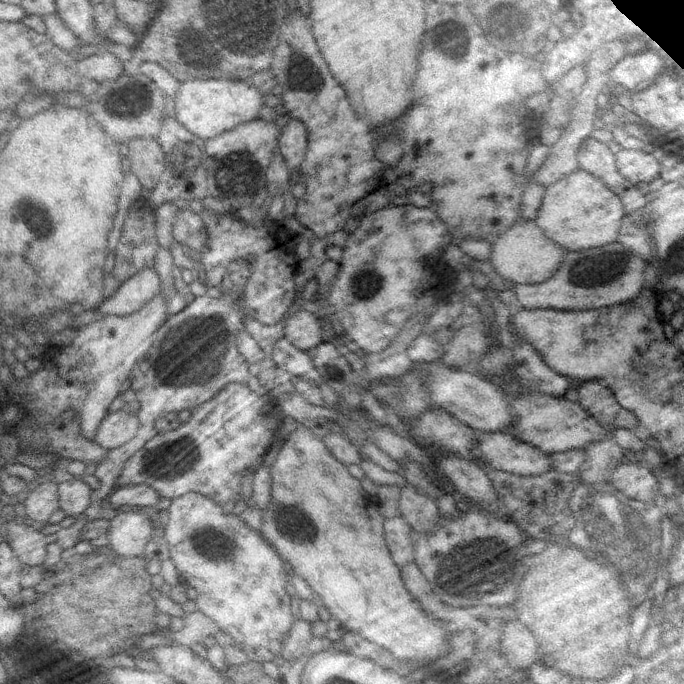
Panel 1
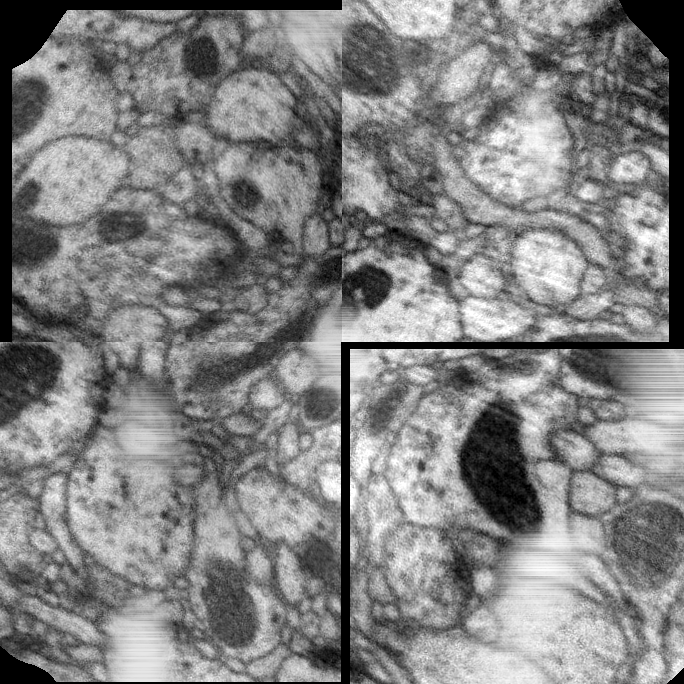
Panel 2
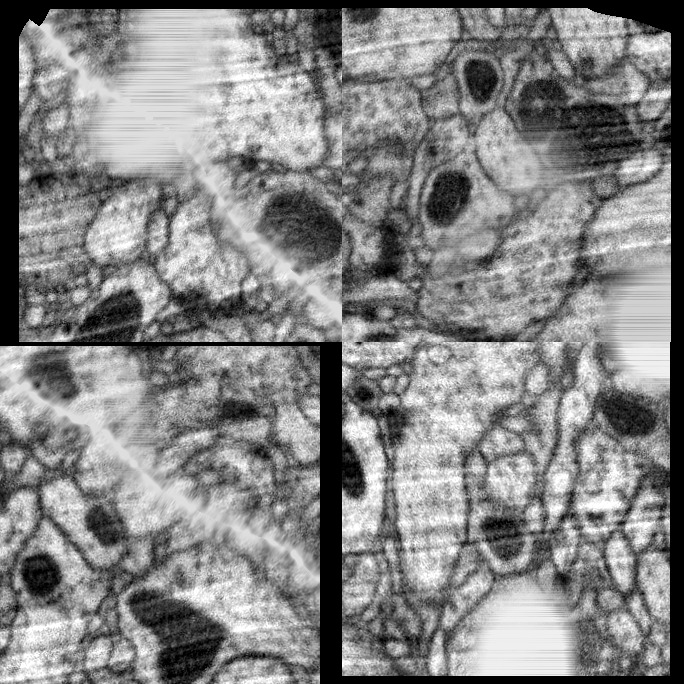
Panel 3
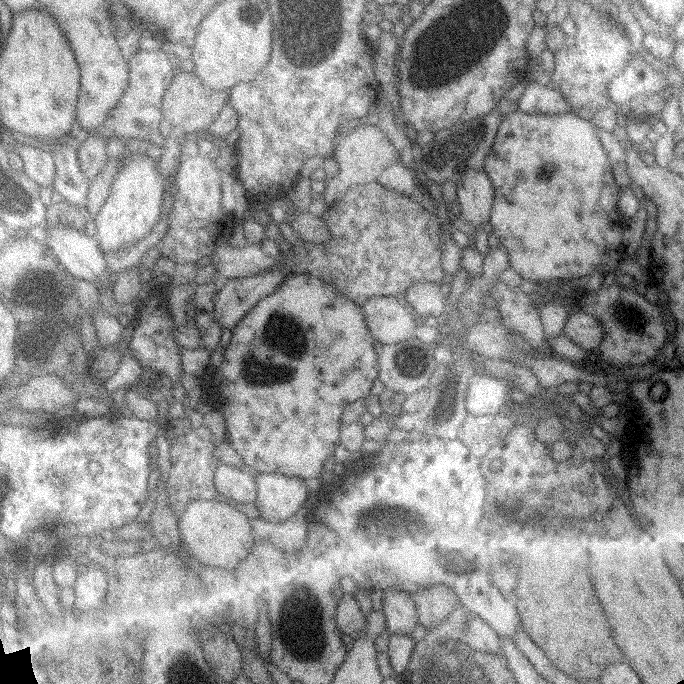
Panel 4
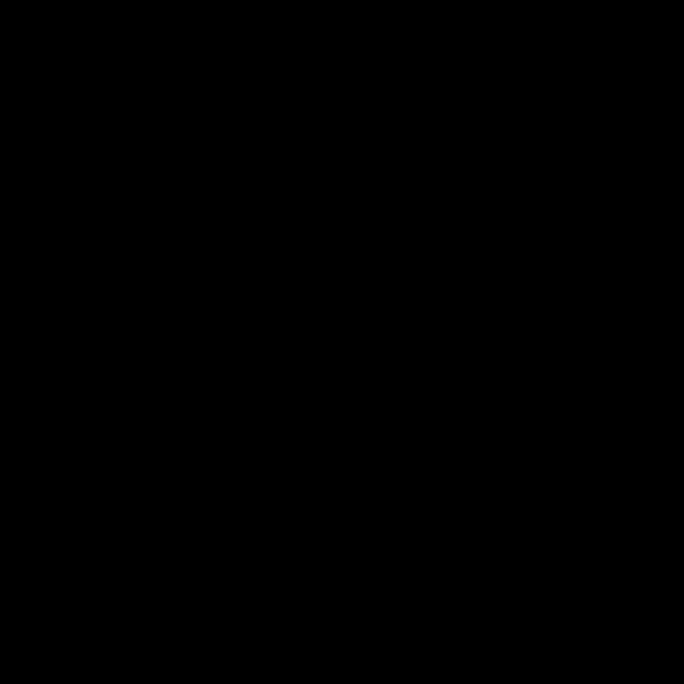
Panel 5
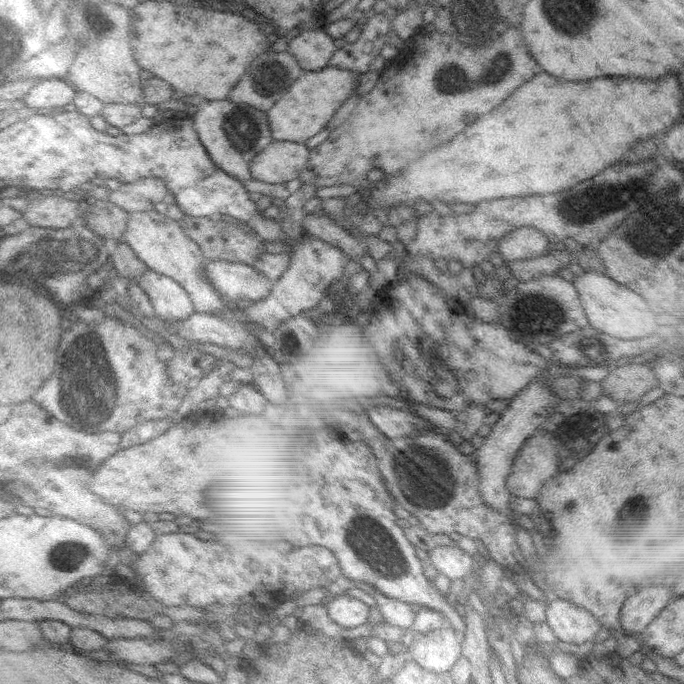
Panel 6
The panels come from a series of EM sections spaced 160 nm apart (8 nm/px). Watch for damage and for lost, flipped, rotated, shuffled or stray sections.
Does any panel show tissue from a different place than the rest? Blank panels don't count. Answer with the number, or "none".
none

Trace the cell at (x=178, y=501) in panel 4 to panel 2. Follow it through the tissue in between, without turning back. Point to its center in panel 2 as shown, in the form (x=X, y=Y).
(x=496, y=247)

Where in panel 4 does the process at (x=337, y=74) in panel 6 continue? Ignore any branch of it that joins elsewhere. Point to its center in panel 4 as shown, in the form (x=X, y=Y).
(x=213, y=532)

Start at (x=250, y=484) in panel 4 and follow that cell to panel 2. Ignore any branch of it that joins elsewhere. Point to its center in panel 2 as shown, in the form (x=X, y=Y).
(x=480, y=275)

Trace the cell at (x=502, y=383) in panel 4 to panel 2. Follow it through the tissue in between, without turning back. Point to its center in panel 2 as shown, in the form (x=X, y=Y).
(x=334, y=482)

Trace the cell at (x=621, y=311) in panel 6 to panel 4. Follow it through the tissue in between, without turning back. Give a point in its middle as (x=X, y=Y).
(x=132, y=209)

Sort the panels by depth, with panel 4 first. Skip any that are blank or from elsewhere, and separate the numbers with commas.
4, 2, 3, 1, 6

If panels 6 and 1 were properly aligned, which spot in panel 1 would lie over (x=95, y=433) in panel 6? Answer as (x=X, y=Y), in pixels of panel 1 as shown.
(x=435, y=588)

